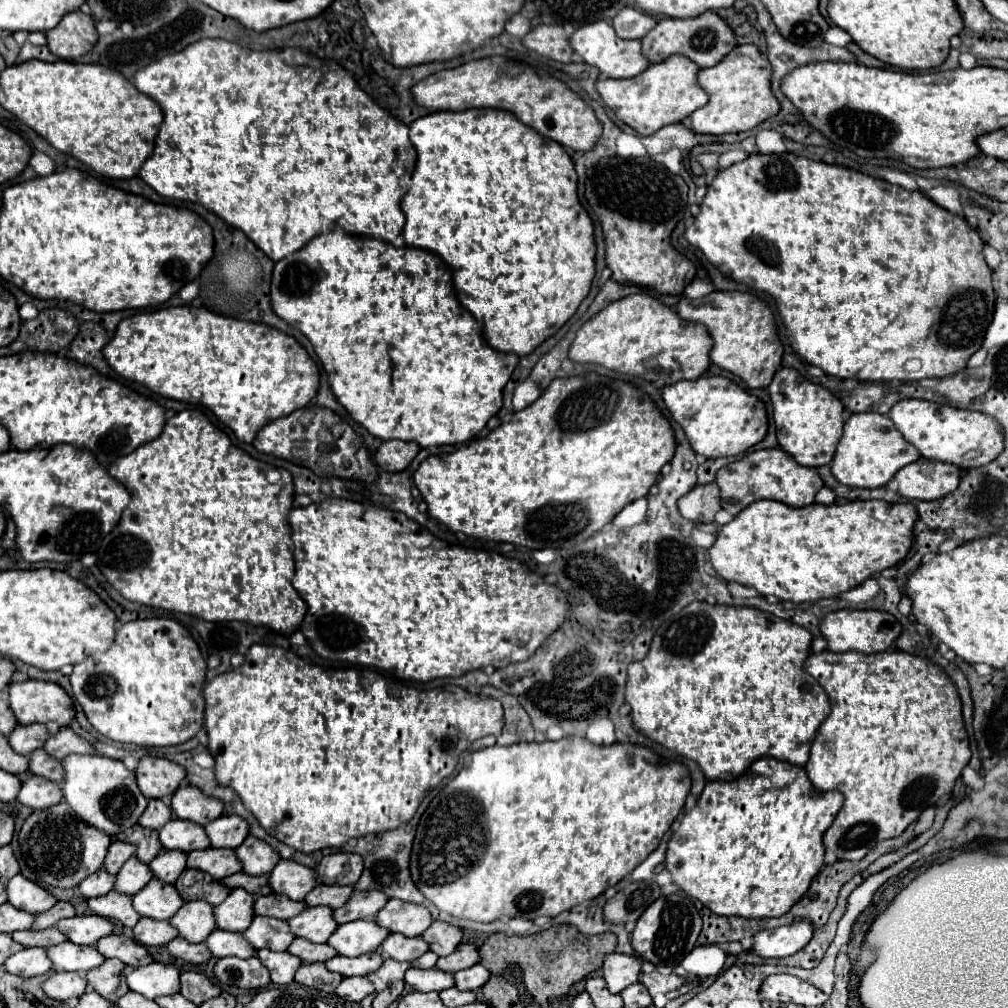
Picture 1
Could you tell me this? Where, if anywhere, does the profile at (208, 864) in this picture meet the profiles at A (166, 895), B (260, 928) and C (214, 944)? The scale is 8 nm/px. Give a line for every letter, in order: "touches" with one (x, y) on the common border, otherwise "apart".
A: apart
B: apart
C: apart

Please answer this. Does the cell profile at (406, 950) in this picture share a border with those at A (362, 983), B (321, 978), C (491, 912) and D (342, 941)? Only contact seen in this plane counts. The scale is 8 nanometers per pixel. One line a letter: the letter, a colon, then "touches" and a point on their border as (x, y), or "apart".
A: apart
B: apart
C: apart
D: touches (382, 941)

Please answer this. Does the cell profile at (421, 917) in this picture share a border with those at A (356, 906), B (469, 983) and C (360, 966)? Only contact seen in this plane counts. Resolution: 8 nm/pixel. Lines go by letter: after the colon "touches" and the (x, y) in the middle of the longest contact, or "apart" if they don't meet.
A: touches (380, 909)
B: apart
C: apart

